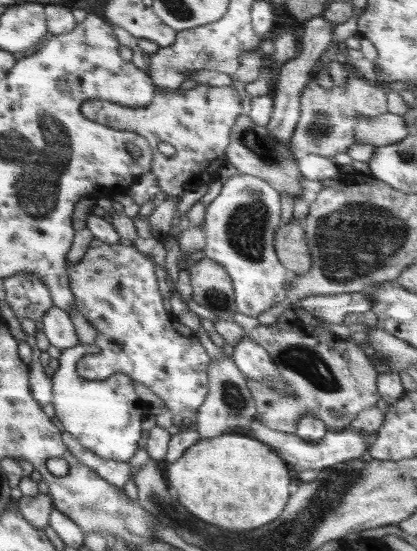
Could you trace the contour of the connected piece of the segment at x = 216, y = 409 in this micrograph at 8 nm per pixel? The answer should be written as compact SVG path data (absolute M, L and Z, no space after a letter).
M219 358L212 360L207 367L208 393L196 416L196 431L200 439L210 439L227 433L242 433L246 426L256 418L256 407L245 375L236 367L234 360Z

